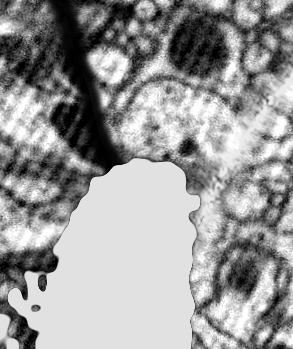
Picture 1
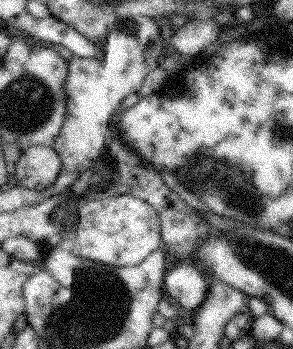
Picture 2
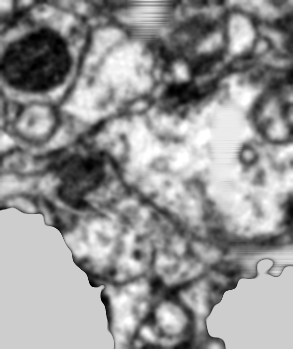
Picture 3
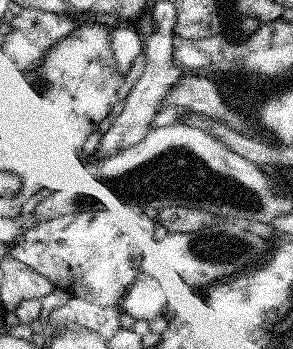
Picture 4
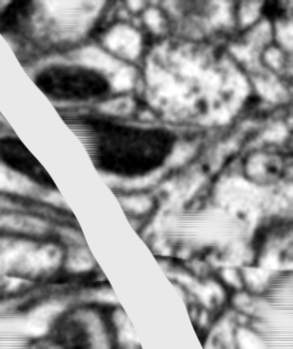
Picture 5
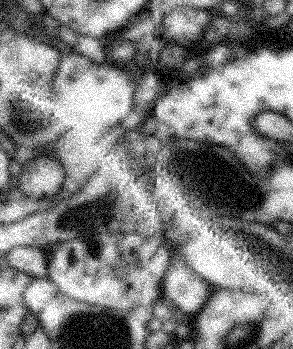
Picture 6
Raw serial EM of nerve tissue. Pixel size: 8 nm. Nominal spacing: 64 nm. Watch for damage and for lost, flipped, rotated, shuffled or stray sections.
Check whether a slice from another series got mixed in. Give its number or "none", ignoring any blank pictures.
none

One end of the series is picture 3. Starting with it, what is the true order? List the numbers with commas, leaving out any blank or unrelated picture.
3, 2, 6, 1, 5, 4

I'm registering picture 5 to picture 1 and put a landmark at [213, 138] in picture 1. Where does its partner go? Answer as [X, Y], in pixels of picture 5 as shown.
[222, 93]

